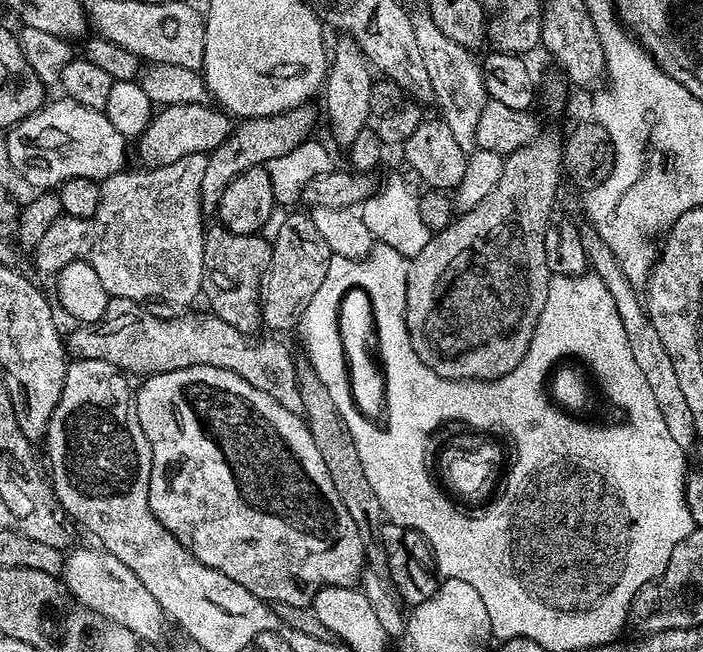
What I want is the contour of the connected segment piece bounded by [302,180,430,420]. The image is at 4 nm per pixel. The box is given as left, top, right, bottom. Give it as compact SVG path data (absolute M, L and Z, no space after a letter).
M388 180L381 188L379 185L372 195L363 201L362 215L373 237L379 243L381 240L388 247L384 256L373 255L372 265L368 265L368 262L349 260L347 256L333 256L326 271L327 287L303 314L304 344L308 347L307 363L312 365L312 369L318 374L322 384L330 390L330 394L334 394L334 406L344 404L344 408L348 408L348 412L344 410L340 416L344 420L350 420L354 412L350 412L350 400L348 400L346 376L344 376L349 372L350 366L342 362L340 303L344 301L349 290L359 290L368 299L368 308L374 322L378 322L376 320L378 314L382 334L390 334L390 340L400 340L400 332L396 332L396 328L400 328L400 324L404 321L404 311L400 309L400 300L396 300L396 296L406 296L408 264L402 262L397 268L392 267L396 264L396 252L401 252L405 258L411 258L418 254L418 250L422 250L422 246L426 246L430 233L422 222L419 200L419 195L416 192L412 193L411 186L404 180Z

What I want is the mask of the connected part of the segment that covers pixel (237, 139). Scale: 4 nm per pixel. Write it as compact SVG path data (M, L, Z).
M311 103L300 104L297 108L291 108L289 112L283 112L277 116L263 116L237 123L226 142L222 142L222 146L207 153L208 161L202 177L202 194L200 195L200 206L205 213L215 213L226 186L234 182L238 174L251 168L264 166L272 158L289 154L298 145L307 141L313 135L312 127L316 124L316 112L312 107Z

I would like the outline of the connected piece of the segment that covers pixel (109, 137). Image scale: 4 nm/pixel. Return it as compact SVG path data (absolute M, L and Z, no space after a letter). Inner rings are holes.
M67 98L60 100L49 99L43 108L37 112L31 112L25 120L19 120L17 124L7 129L8 136L8 160L12 168L29 184L33 190L56 190L65 184L70 178L90 178L97 182L103 182L107 176L113 176L115 172L125 171L124 159L130 156L130 148L126 145L126 138L110 126L110 118L106 118L99 108L87 108L78 102Z

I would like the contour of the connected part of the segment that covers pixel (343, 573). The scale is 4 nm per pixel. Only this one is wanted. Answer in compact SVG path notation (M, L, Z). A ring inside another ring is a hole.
M190 366L182 370L158 372L149 375L141 384L144 385L137 387L134 395L138 422L152 451L150 510L158 518L158 522L162 522L162 526L166 526L166 530L170 530L170 534L178 538L180 544L187 545L196 561L226 574L226 578L234 578L238 586L246 586L250 594L272 606L289 604L306 608L311 605L319 588L351 588L361 579L366 561L358 526L354 526L354 518L350 518L346 506L342 506L338 493L334 491L334 482L330 482L330 474L326 474L326 462L322 462L322 453L314 442L314 434L310 434L301 413L286 410L286 406L274 402L270 394L264 394L262 390L250 386L250 382L238 378L238 374L222 370L218 366Z

